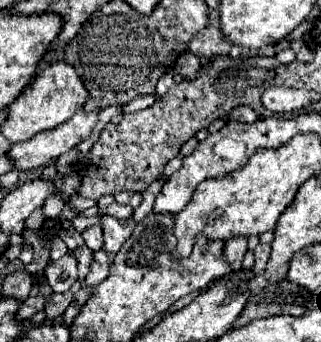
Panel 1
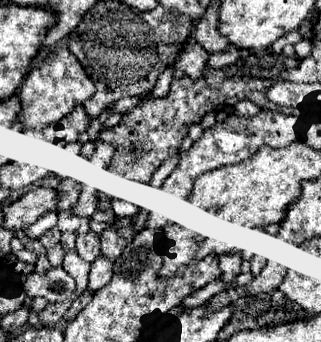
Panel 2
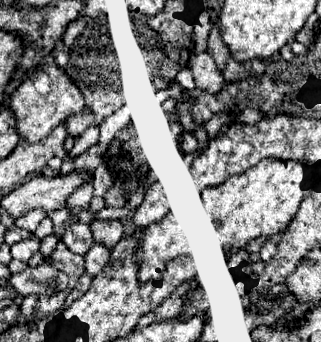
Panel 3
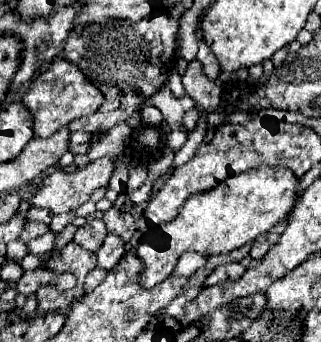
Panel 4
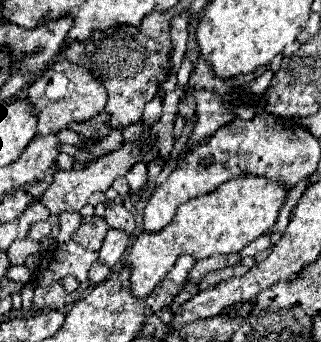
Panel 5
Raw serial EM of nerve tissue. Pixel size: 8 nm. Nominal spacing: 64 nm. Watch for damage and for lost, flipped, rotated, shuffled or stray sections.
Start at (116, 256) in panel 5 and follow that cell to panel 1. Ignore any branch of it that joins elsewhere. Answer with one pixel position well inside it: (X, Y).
(101, 267)

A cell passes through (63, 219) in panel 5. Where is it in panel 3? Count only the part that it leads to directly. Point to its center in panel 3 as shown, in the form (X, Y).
(49, 245)

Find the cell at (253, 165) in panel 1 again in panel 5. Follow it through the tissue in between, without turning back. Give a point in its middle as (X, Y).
(222, 223)

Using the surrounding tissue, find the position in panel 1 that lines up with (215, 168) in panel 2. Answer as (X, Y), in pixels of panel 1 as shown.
(211, 180)

